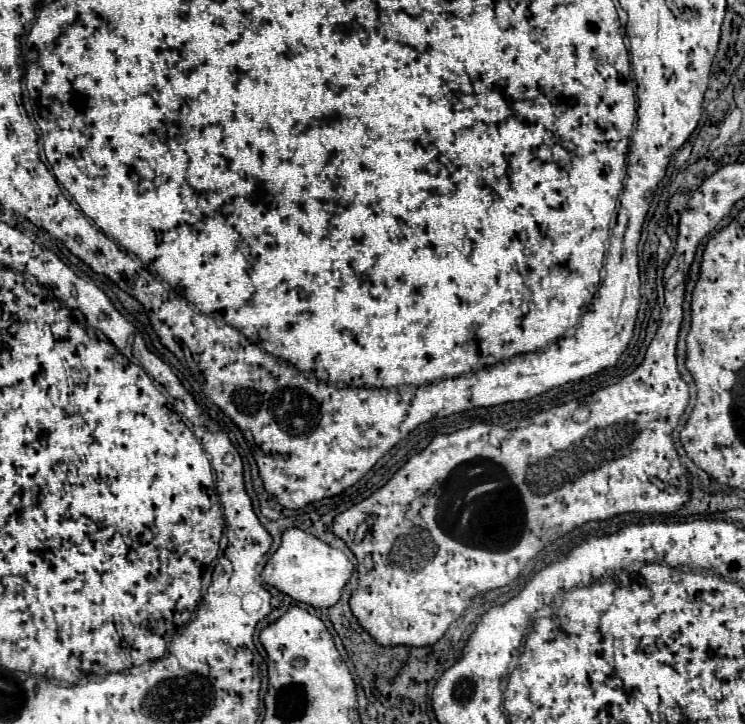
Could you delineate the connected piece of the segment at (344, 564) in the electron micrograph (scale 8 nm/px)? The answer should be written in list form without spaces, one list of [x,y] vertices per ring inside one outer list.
[[[288,528],[282,534],[280,548],[266,562],[262,578],[266,584],[278,588],[300,604],[308,604],[314,608],[330,608],[340,600],[344,586],[352,578],[352,572],[354,566],[342,550],[328,546],[326,542],[300,528]]]

